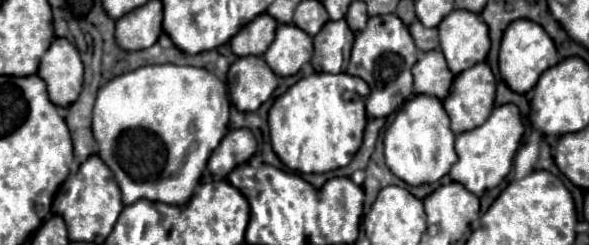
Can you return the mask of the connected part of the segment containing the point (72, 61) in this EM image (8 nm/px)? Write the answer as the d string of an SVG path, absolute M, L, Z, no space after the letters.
M54 39L50 49L42 55L38 75L48 85L48 95L58 107L74 103L82 91L82 59L78 49L68 39Z

